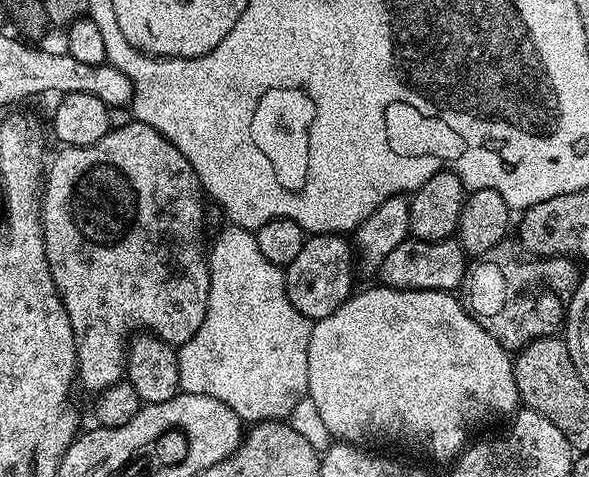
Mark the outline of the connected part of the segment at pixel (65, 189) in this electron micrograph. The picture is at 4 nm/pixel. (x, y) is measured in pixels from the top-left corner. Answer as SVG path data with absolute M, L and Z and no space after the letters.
M131 122L113 127L98 142L85 148L65 147L46 168L46 179L42 184L42 219L44 222L44 245L46 258L50 266L50 274L56 283L60 300L66 306L66 314L70 318L72 327L78 337L76 345L76 362L78 365L78 384L84 387L89 394L101 392L111 384L121 383L126 372L126 345L133 334L148 333L164 340L167 344L179 346L185 344L202 326L202 318L206 318L206 306L210 294L210 274L208 273L208 257L204 240L204 200L198 178L182 158L180 151L165 138L158 130L149 124Z

